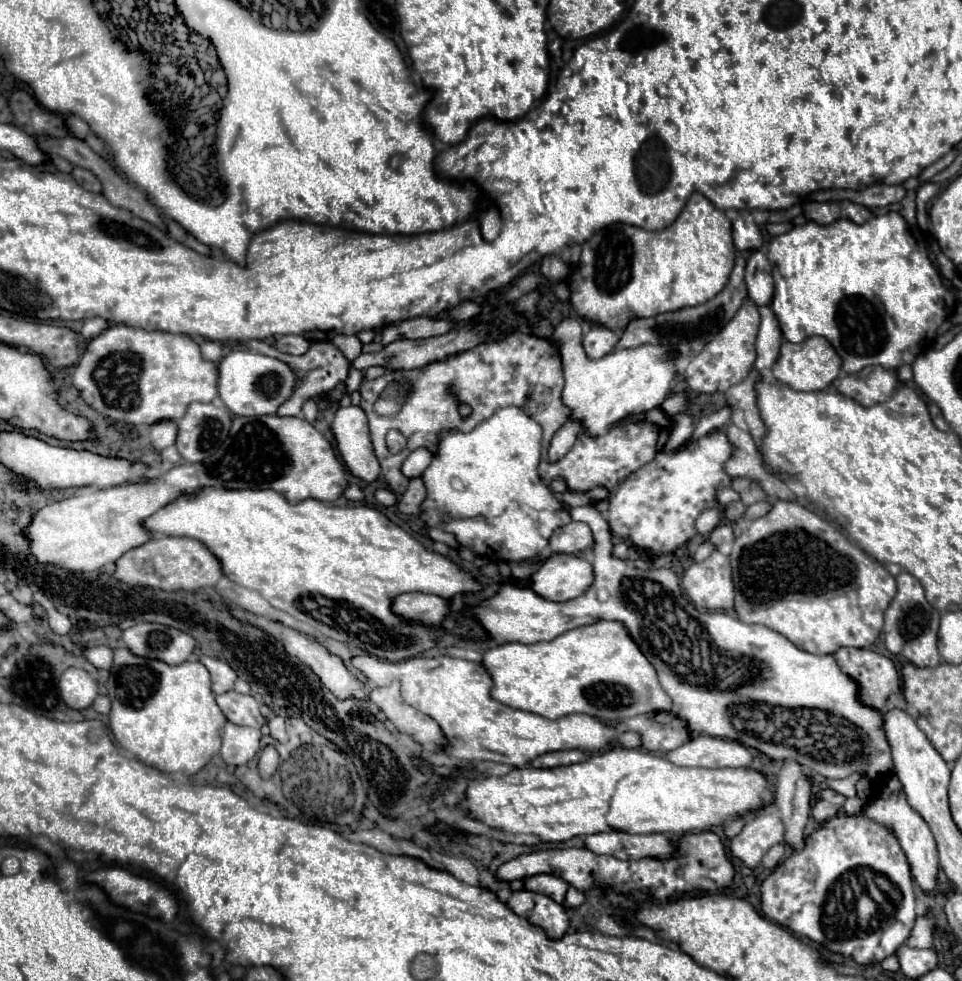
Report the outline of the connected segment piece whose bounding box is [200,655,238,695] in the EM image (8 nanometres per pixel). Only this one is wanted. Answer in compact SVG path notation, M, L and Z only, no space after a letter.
M200 655L200 661L206 665L206 669L212 675L212 691L216 695L228 693L228 691L234 689L238 675L234 673L234 669L230 669L230 665L226 665L226 661L218 661L218 659L206 657L206 655Z

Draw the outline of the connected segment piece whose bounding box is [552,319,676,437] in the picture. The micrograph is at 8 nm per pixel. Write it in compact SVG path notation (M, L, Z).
M564 319L554 329L552 341L560 351L566 379L562 401L570 409L570 419L580 421L582 431L590 437L604 435L612 425L618 425L630 415L660 407L676 373L672 347L642 345L636 349L612 351L602 359L586 357L582 349L582 323L578 319Z

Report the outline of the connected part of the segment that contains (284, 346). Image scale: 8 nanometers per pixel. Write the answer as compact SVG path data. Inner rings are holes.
M282 335L276 339L274 345L280 353L288 353L288 355L302 355L308 351L310 343L302 337L302 335Z

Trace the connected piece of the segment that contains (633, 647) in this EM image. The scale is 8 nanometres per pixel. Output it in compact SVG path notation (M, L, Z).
M598 621L586 627L572 629L548 643L506 643L484 651L482 665L494 681L492 697L512 709L538 713L546 719L558 719L570 713L586 713L600 721L622 721L652 711L670 711L670 697L658 683L658 675L636 641L626 633L620 621Z

